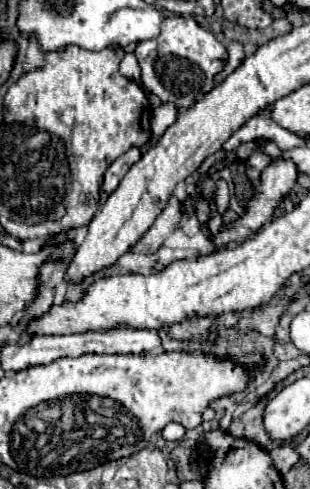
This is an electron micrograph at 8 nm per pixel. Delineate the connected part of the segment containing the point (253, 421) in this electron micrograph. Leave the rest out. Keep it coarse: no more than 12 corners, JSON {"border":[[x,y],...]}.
{"border":[[264,406],[232,420],[228,432],[258,442],[264,450],[282,442],[270,440],[262,424]]}

